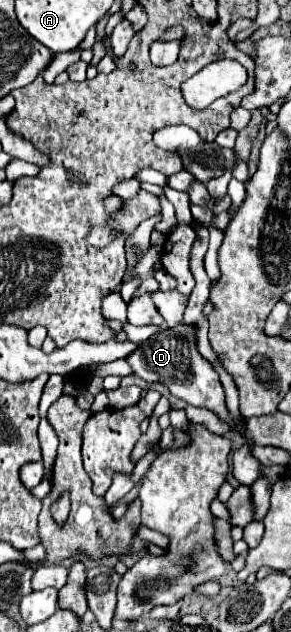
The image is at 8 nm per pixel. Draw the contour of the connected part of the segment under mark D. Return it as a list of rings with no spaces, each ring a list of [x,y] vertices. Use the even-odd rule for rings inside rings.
[[[180,323],[176,327],[168,327],[168,329],[154,333],[150,339],[138,343],[136,351],[132,351],[126,357],[126,361],[130,363],[132,371],[138,377],[142,377],[146,383],[164,383],[174,397],[184,399],[186,403],[196,405],[196,407],[206,407],[206,409],[218,413],[220,419],[224,419],[226,423],[230,423],[234,427],[230,413],[226,409],[226,403],[224,403],[224,389],[218,379],[218,373],[214,371],[212,363],[208,359],[204,359],[198,351],[194,325]]]

